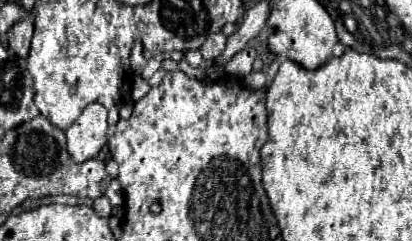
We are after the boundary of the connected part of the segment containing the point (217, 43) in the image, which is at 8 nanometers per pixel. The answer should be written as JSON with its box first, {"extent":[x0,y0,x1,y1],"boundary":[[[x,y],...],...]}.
{"extent":[201,33,225,61],"boundary":[[[213,33],[211,37],[207,37],[207,41],[201,45],[201,55],[203,55],[203,59],[207,59],[207,61],[213,61],[213,59],[217,59],[221,53],[223,53],[223,49],[225,49],[225,35],[223,33]]]}

